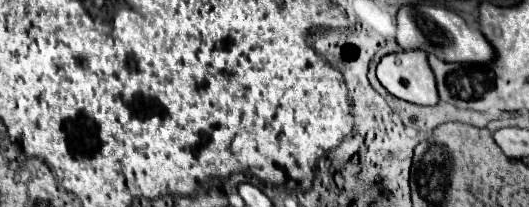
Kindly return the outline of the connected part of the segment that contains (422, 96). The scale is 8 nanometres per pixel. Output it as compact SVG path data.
M422 50L386 54L378 64L378 80L400 100L420 106L432 106L438 102L434 74L428 66L426 52Z

